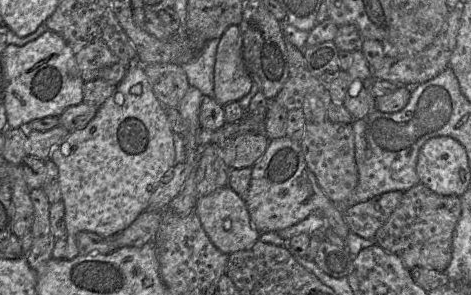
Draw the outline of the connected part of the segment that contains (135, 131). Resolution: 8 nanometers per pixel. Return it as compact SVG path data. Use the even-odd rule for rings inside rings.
M135 61L129 65L125 77L94 118L84 128L70 132L68 138L51 154L50 160L59 169L59 184L65 206L67 248L64 259L72 260L79 255L78 233L93 232L102 237L114 237L146 210L161 179L176 164L173 134L165 107L155 96L143 66ZM136 84L142 86L139 95L131 93L131 88Z

